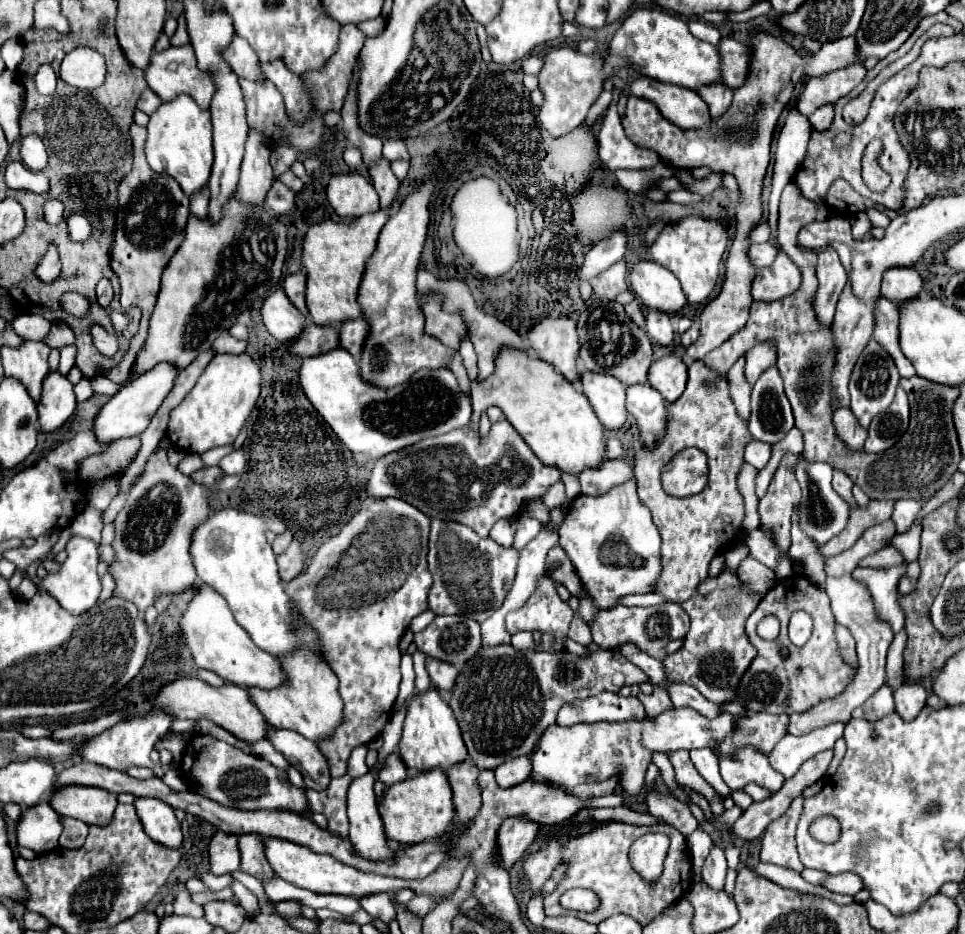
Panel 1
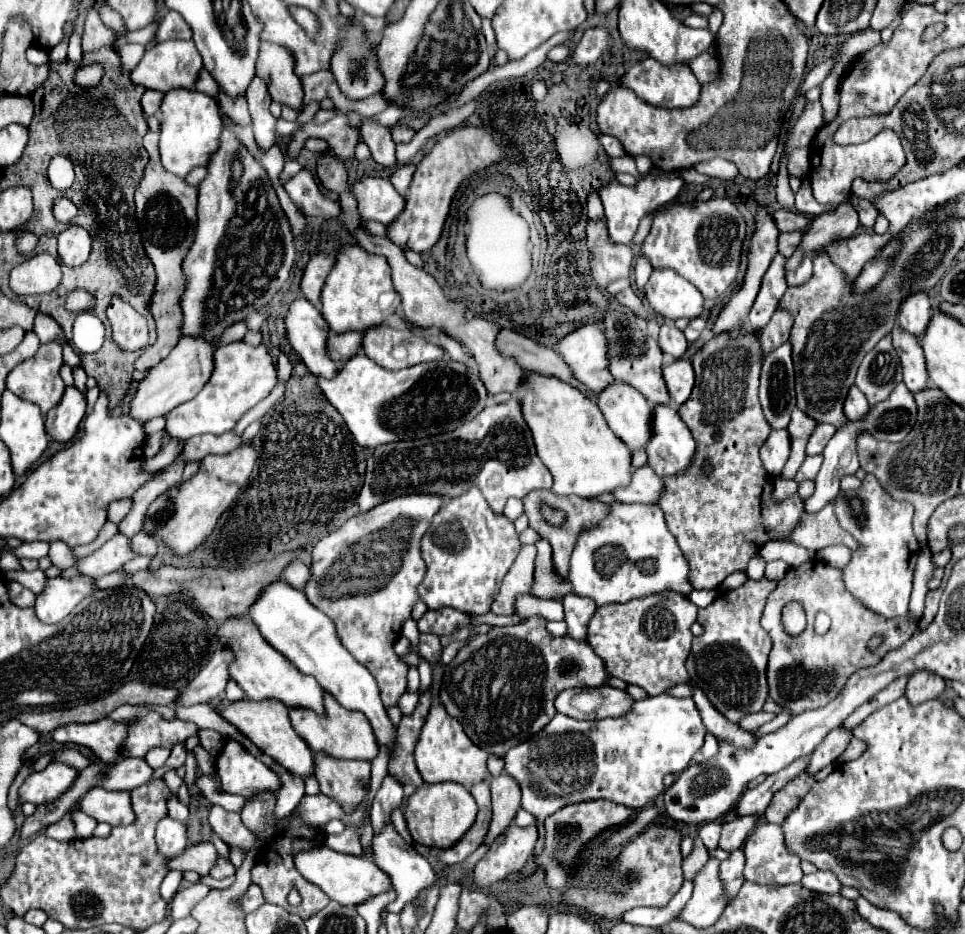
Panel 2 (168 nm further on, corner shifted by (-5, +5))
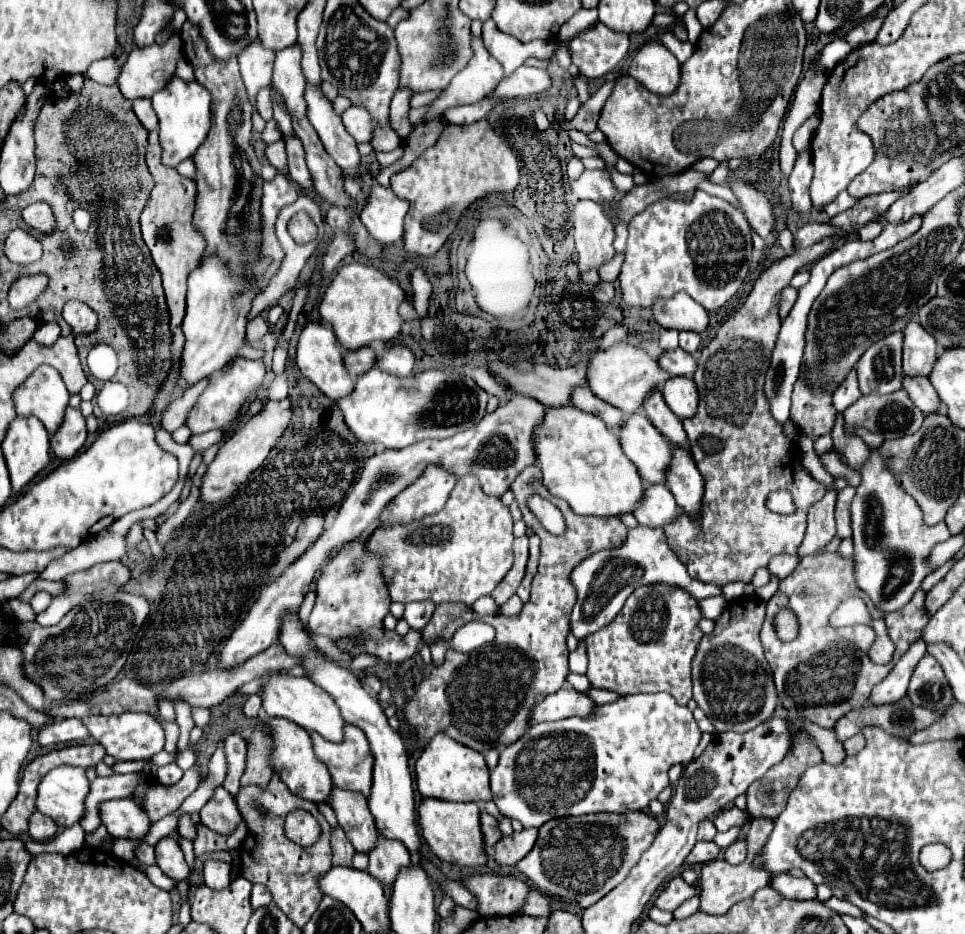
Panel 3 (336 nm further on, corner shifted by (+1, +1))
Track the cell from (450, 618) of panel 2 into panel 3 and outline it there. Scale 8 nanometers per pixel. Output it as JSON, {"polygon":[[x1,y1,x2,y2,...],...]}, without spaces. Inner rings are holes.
{"polygon":[[409,603,409,605,405,605,403,619,409,623,411,629,421,631,431,621,433,611,435,611,433,603]]}

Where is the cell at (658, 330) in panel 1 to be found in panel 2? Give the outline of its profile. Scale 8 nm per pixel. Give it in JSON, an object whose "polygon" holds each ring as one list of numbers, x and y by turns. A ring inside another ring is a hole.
{"polygon":[[663,325,659,331,659,347,665,355,669,355,673,359,681,359,687,351,687,339,685,339,683,331,679,331,677,327]]}

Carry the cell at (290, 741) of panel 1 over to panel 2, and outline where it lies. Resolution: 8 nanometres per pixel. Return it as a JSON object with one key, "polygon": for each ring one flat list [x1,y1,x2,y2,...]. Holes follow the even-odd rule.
{"polygon":[[315,753,315,777,323,795,335,799,345,813,353,813,365,799,371,763,331,759]]}

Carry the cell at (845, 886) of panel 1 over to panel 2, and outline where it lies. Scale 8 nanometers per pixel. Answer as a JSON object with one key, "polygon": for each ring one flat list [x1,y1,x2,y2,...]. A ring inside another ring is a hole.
{"polygon":[[815,871,811,875,803,875,801,885,817,893,837,893,841,889,839,879,831,871]]}

